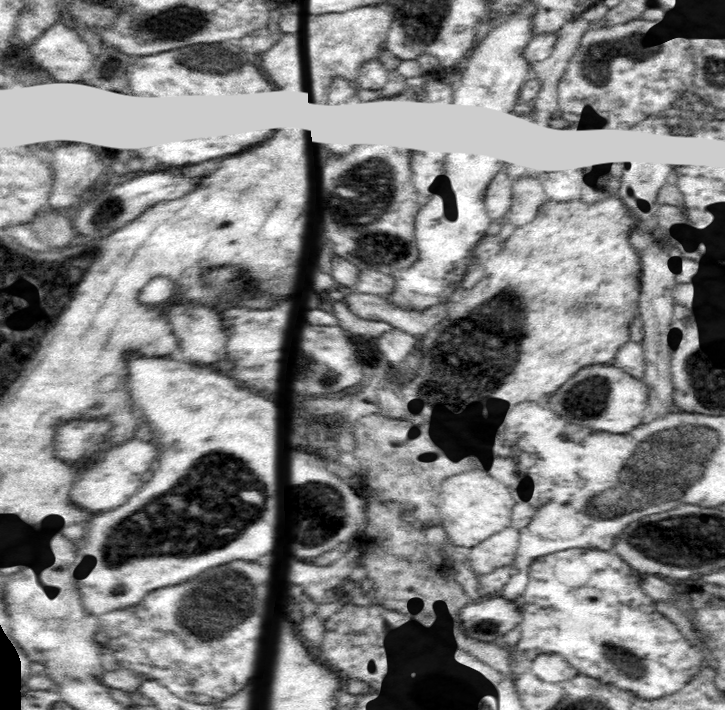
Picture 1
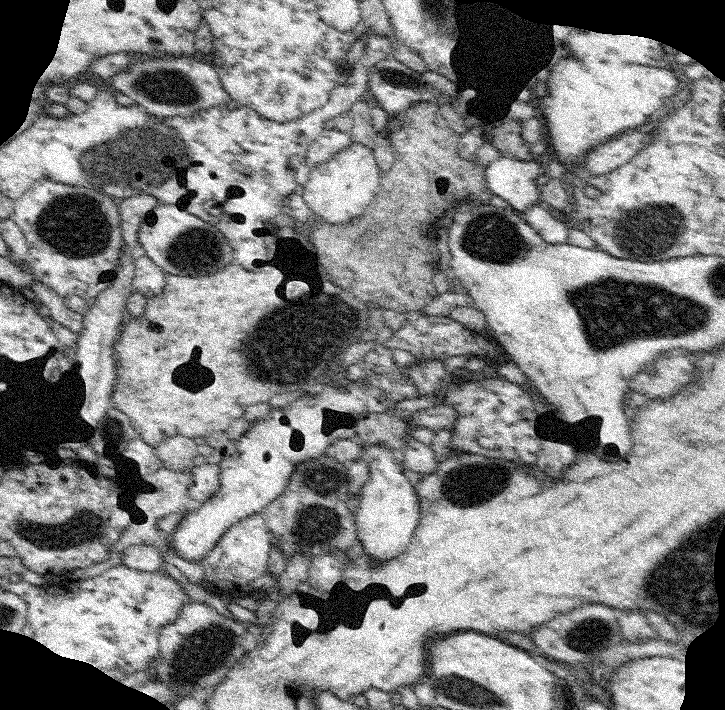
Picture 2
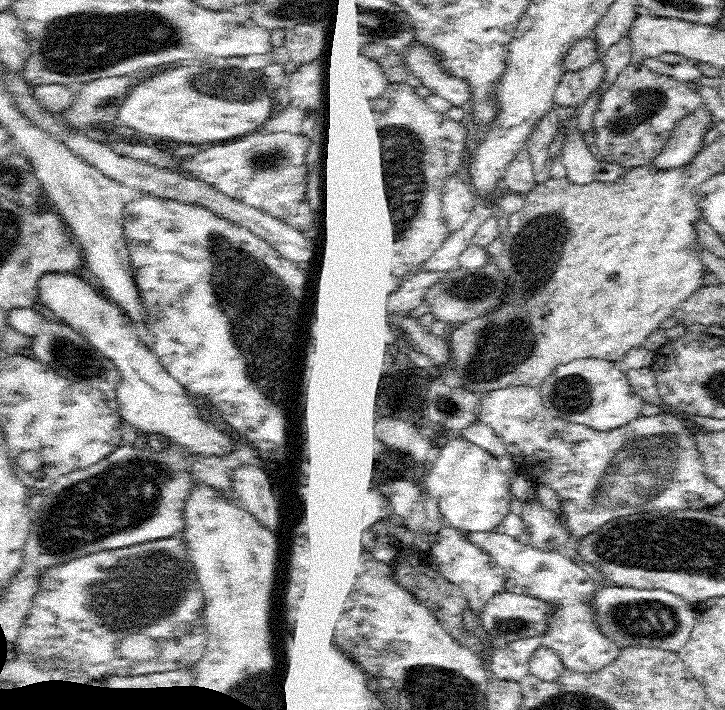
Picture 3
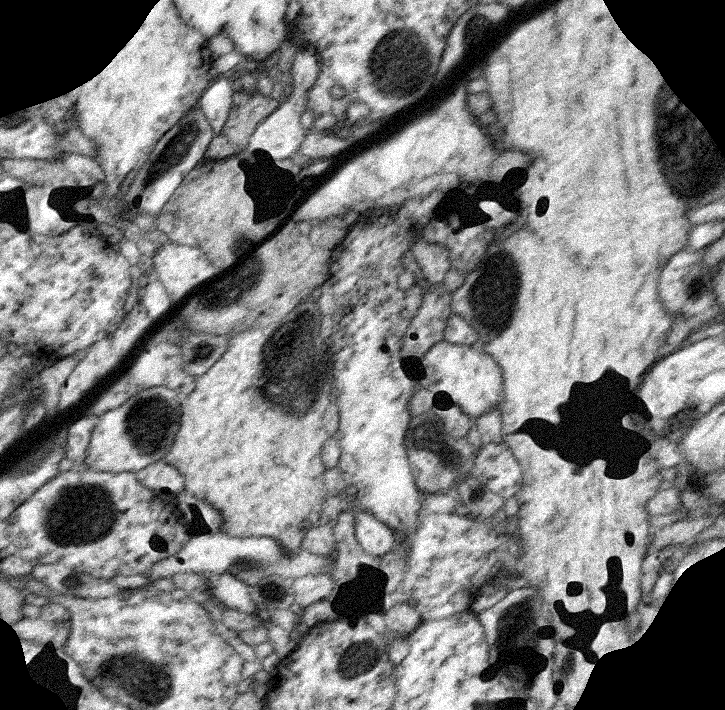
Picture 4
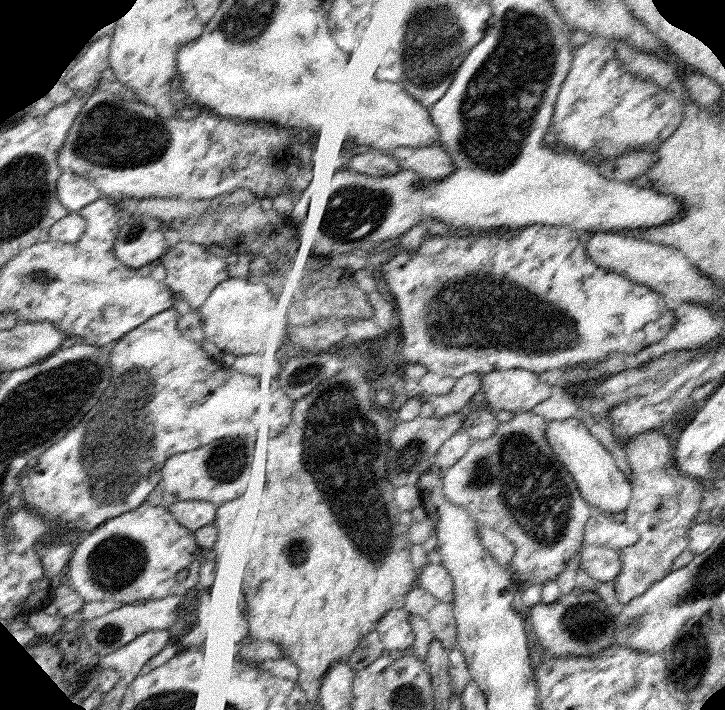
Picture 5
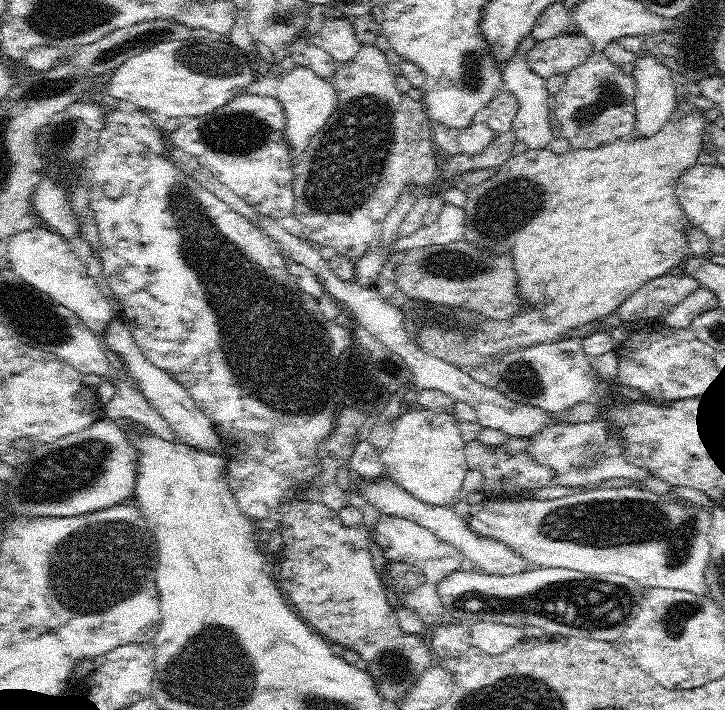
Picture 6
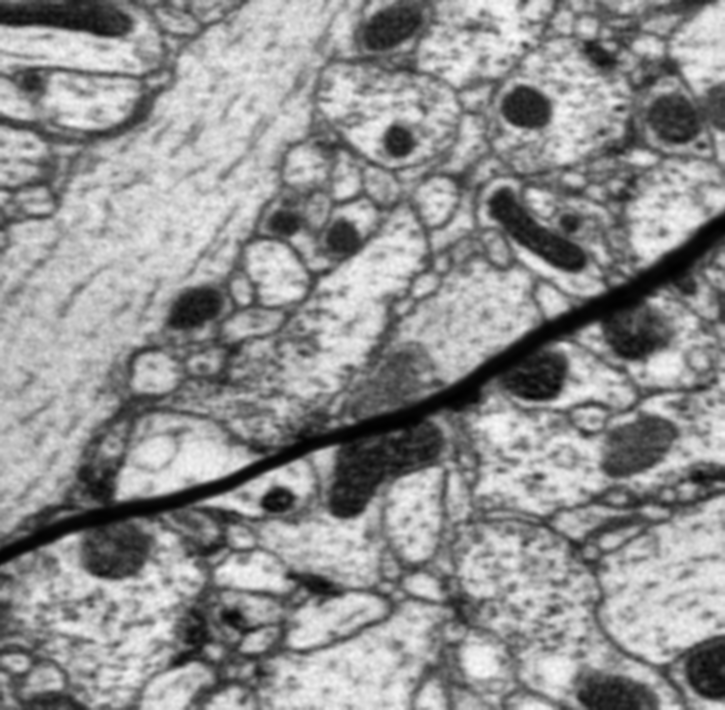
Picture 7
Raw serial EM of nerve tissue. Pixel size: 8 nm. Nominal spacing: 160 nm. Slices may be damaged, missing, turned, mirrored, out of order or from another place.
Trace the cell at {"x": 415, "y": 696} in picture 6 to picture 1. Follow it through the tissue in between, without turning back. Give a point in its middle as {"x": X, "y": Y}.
{"x": 539, "y": 698}

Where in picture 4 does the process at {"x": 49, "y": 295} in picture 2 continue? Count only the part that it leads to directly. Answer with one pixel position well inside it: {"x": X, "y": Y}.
{"x": 247, "y": 559}

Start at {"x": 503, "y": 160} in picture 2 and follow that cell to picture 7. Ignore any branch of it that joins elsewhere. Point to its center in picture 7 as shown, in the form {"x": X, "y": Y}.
{"x": 258, "y": 572}

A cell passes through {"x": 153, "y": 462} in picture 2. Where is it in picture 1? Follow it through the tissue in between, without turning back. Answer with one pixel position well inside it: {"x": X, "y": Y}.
{"x": 563, "y": 185}

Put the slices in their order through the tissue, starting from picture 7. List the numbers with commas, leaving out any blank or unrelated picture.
7, 4, 2, 1, 5, 3, 6

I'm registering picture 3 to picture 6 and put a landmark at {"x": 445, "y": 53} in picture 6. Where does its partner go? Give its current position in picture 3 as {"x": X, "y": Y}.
{"x": 493, "y": 76}

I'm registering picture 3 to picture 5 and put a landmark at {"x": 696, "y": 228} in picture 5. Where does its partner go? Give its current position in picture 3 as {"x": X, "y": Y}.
{"x": 54, "y": 268}

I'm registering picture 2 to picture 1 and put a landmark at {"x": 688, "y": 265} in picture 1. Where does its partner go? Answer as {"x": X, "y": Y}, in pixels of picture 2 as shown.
{"x": 56, "y": 322}

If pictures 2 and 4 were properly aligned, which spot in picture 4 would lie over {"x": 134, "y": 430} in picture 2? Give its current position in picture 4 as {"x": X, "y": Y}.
{"x": 280, "y": 582}

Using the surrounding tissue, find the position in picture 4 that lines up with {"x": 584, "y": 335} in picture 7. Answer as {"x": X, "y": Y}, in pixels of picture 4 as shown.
{"x": 137, "y": 480}

